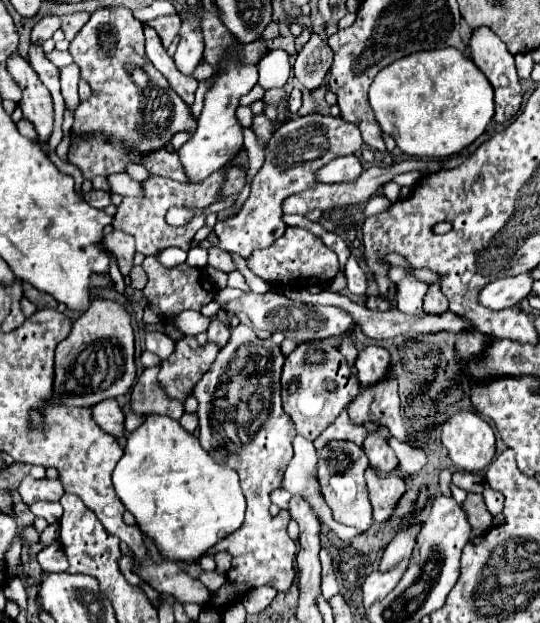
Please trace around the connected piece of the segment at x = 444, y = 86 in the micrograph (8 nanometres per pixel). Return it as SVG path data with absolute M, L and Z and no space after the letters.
M457 48L423 50L389 64L375 76L369 88L369 102L383 132L395 138L403 154L417 158L445 158L461 152L485 132L495 112L493 86L489 84L487 76L473 64L473 60Z

